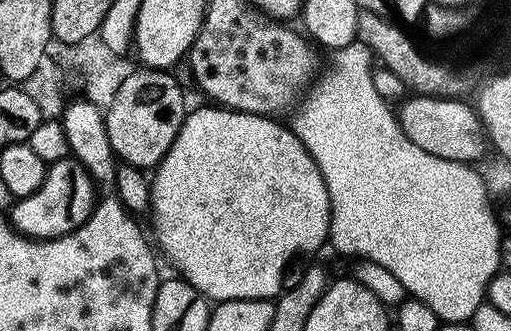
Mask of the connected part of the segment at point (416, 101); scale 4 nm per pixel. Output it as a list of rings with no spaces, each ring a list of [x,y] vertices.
[[[414,94],[397,109],[399,126],[413,143],[437,158],[459,161],[463,164],[477,163],[487,148],[485,131],[478,112],[458,98],[438,98]]]

